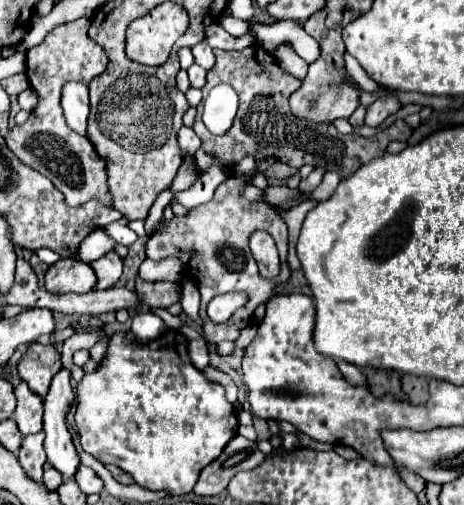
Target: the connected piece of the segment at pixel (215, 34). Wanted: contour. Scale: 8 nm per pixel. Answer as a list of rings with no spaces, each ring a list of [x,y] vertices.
[[[212,23],[206,27],[204,42],[209,43],[213,49],[244,49],[248,45],[254,45],[254,37],[252,35],[232,37],[219,23]]]

